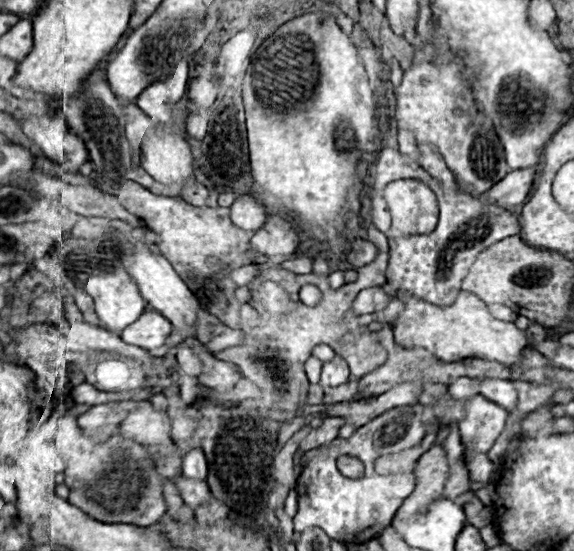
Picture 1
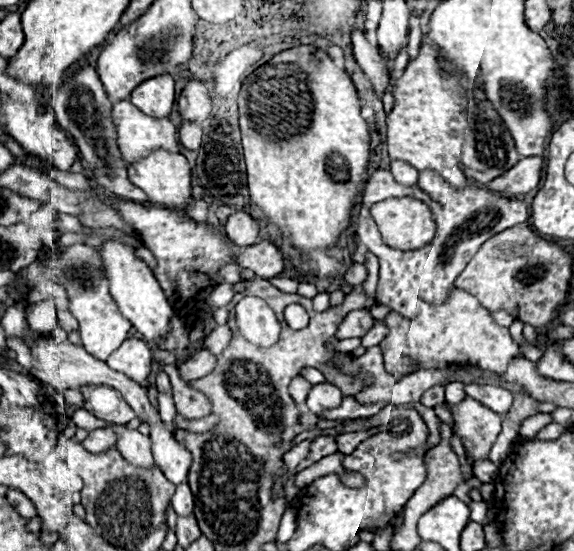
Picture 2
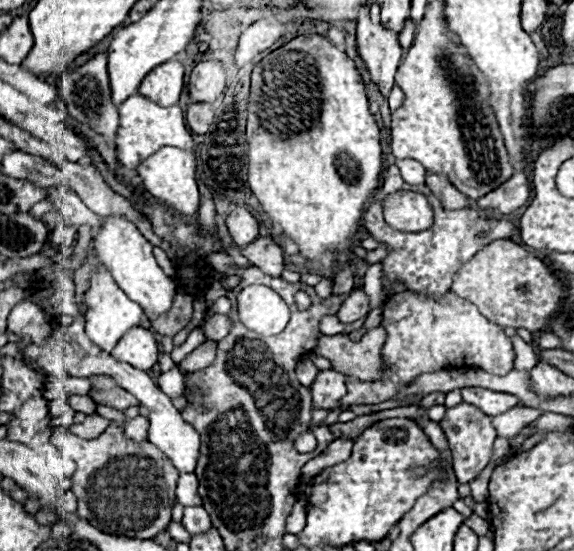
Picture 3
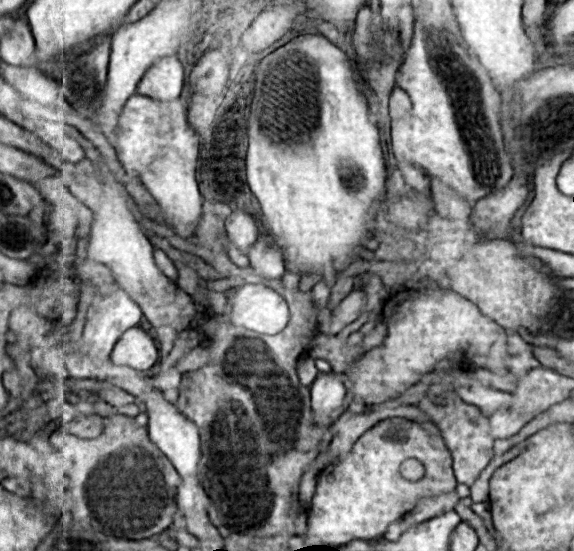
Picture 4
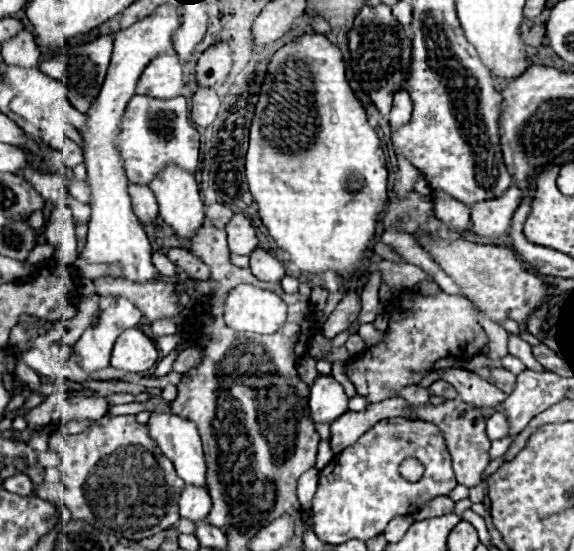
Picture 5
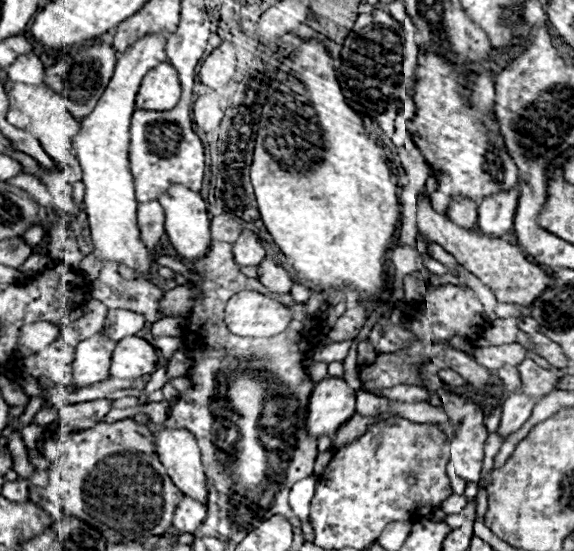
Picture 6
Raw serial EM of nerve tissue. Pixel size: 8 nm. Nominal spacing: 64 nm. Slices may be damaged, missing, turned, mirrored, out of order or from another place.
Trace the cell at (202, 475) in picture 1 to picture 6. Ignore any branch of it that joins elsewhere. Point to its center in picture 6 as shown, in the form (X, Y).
(189, 516)

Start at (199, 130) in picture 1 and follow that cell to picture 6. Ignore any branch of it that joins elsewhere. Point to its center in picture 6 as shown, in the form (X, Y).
(207, 113)

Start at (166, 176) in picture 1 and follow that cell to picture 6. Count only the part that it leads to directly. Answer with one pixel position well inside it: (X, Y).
(188, 220)

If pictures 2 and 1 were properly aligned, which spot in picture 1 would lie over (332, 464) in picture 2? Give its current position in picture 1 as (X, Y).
(333, 448)

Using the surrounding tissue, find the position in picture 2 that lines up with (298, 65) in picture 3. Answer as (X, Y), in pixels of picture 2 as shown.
(289, 78)

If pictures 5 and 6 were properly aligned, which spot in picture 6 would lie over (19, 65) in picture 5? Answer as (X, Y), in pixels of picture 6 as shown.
(21, 81)

